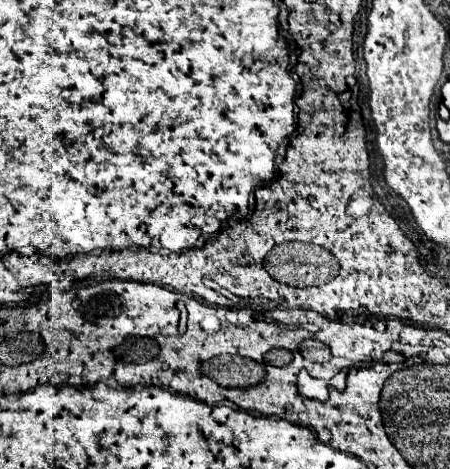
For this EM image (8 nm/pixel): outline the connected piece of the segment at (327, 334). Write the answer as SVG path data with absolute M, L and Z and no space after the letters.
M322 315L315 319L315 324L319 327L319 332L315 334L318 340L330 346L331 354L338 358L338 362L312 363L307 362L307 371L313 378L330 380L344 368L351 368L351 364L373 365L382 361L384 355L393 351L392 344L395 340L389 339L387 335L387 323L384 331L380 332L373 327L377 321L374 318L364 322L345 323L340 319L329 320Z

